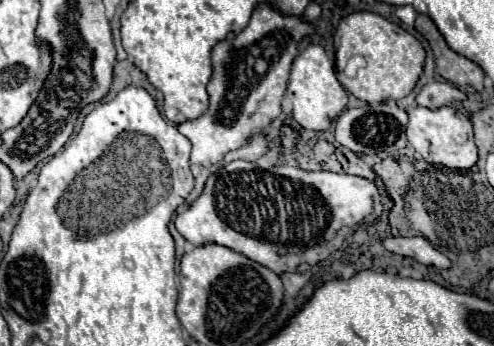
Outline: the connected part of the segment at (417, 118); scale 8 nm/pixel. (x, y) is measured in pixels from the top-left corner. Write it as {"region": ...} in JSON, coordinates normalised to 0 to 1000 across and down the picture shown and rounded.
{"region":[[[840,306],[828,318],[828,358],[824,358],[824,416],[840,428],[868,474],[893,474],[905,486],[933,486],[945,491],[966,468],[966,422],[957,410],[957,364],[937,324],[925,324],[913,306],[893,312],[860,312]]]}

